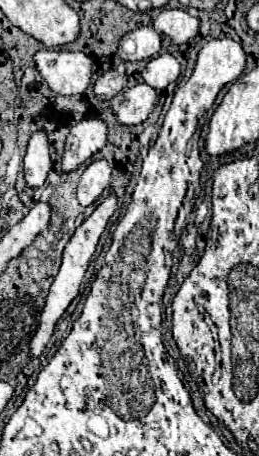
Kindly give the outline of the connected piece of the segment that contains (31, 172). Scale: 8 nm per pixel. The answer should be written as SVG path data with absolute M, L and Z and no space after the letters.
M35 131L29 139L27 153L25 153L25 165L23 165L23 175L25 183L31 189L37 189L45 183L47 173L51 169L51 159L49 159L49 141L45 131Z

